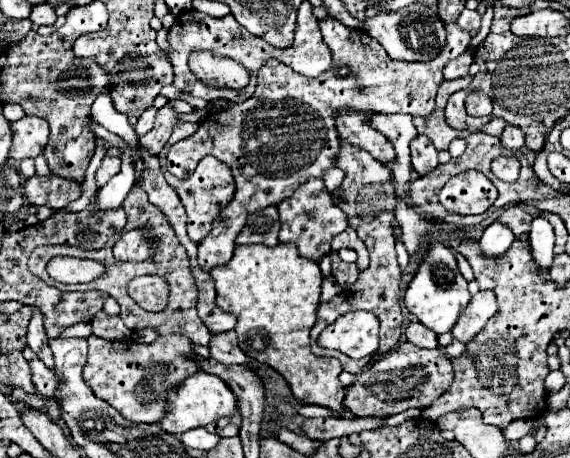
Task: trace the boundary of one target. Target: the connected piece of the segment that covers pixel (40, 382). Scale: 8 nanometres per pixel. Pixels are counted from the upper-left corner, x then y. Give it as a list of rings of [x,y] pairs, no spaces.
[[[26,346],[24,348],[24,358],[28,360],[30,364],[30,370],[32,370],[32,382],[36,386],[36,390],[44,396],[54,396],[54,392],[64,384],[62,378],[58,378],[56,370],[44,366],[44,362],[40,362],[40,358],[36,358],[36,354],[32,354],[32,350]]]

